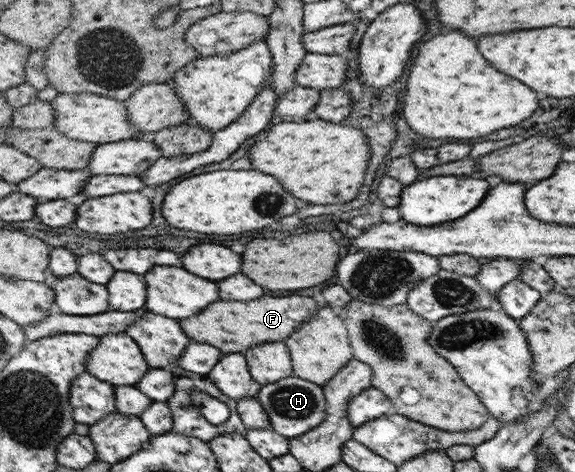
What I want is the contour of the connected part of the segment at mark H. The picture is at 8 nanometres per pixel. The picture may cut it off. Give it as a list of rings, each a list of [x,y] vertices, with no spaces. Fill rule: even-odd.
[[[288,377],[277,382],[262,385],[256,399],[261,401],[263,408],[270,417],[271,429],[285,438],[292,439],[305,435],[326,420],[327,401],[322,387],[301,377]]]

